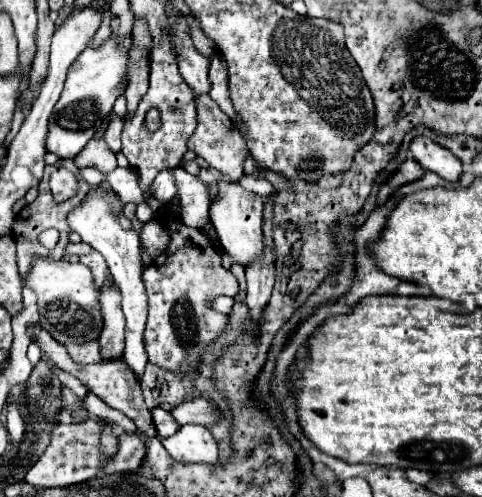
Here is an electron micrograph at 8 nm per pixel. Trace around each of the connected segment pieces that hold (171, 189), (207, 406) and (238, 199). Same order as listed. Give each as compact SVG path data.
M173 168L159 172L155 184L151 186L151 192L155 192L155 196L159 196L159 200L163 202L169 202L173 196L177 196L177 182L173 178Z
M207 398L183 402L171 414L179 420L179 424L201 424L205 428L211 428L219 420L219 410Z
M219 182L219 198L211 204L211 222L217 230L217 238L221 248L231 256L231 264L239 264L249 268L255 260L263 256L263 200L259 196L249 194L241 188L239 182Z

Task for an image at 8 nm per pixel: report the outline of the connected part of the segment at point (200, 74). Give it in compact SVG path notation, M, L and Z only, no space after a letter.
M187 18L187 24L179 24L179 28L175 28L175 48L179 48L181 76L191 86L195 96L209 94L209 90L211 90L211 80L209 80L211 56L203 56L193 46L191 36L189 36L189 18Z

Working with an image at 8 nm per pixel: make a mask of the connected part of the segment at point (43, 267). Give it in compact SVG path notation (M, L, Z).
M37 258L33 262L31 274L27 276L27 284L39 298L41 328L47 330L59 344L85 344L99 340L99 334L103 330L103 312L99 304L101 288L95 286L93 274L85 264L71 264L63 260L49 262Z

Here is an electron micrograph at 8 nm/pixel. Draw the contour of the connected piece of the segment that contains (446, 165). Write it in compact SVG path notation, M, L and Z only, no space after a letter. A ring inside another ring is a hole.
M419 136L411 142L411 154L427 172L441 176L447 182L457 182L463 174L463 164L459 158L425 136Z

